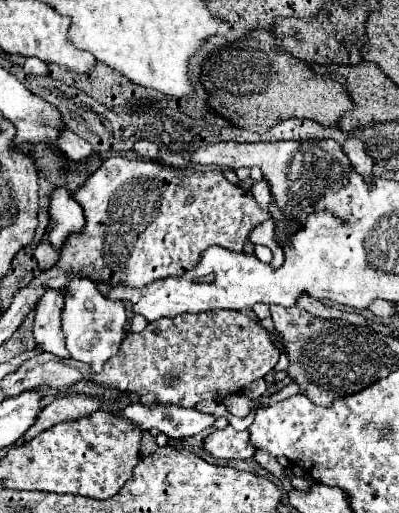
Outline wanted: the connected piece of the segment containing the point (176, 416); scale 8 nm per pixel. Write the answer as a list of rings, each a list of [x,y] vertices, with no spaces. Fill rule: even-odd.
[[[129,404],[119,414],[125,416],[127,420],[131,420],[133,426],[137,426],[141,430],[151,430],[151,428],[157,426],[157,430],[167,434],[169,438],[195,436],[195,434],[199,434],[205,428],[211,428],[215,424],[215,416],[213,414],[203,414],[203,412],[197,412],[195,408],[181,408],[181,406],[161,406],[161,404],[157,404],[155,408],[145,408],[143,404]]]

